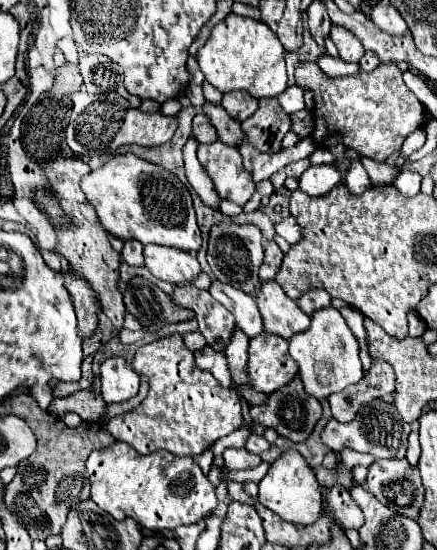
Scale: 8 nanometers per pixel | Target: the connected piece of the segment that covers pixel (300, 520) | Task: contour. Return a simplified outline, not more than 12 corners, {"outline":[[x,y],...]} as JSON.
{"outline":[[298,450],[258,484],[258,500],[282,520],[320,518],[322,488]]}

